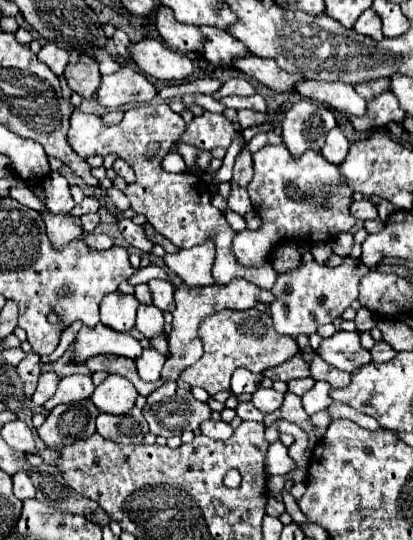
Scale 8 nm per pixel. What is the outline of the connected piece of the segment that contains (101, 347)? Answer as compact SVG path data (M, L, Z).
M98 323L92 329L82 327L74 343L68 347L68 351L74 355L72 363L82 365L86 363L86 359L94 355L122 355L122 357L138 359L138 355L142 355L144 349L140 341L136 341L130 333L118 333Z

